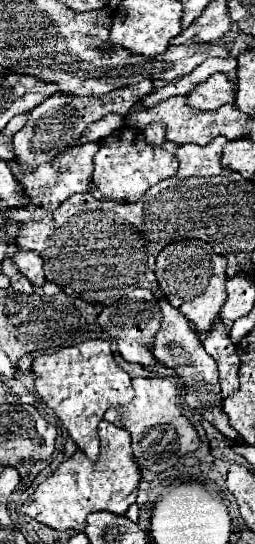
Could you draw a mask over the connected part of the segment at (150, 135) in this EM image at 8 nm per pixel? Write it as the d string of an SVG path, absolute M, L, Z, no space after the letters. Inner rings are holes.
M148 124L142 130L145 139L151 146L159 146L165 142L166 128L164 124Z

